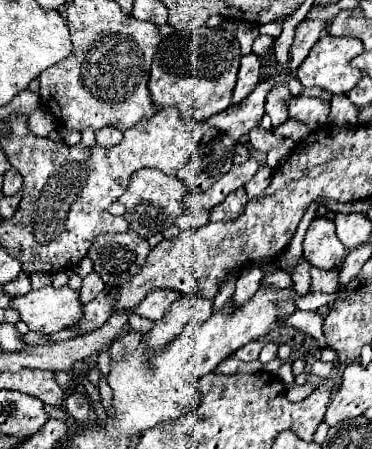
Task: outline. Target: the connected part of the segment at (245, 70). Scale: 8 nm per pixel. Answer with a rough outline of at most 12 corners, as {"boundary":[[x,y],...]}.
{"boundary":[[257,54],[241,58],[233,104],[239,104],[261,80]]}

